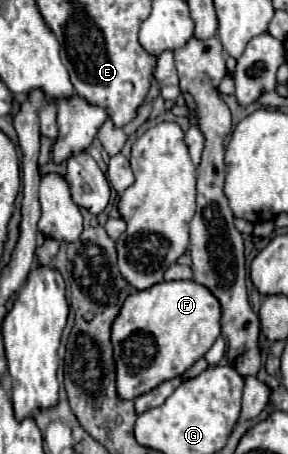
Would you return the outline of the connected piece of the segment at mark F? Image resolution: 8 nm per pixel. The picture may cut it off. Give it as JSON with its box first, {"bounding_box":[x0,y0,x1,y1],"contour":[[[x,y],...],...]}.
{"bounding_box":[112,281,220,399],"contour":[[[162,281],[128,295],[112,323],[118,399],[136,399],[160,383],[180,377],[220,335],[220,303],[196,281]]]}

